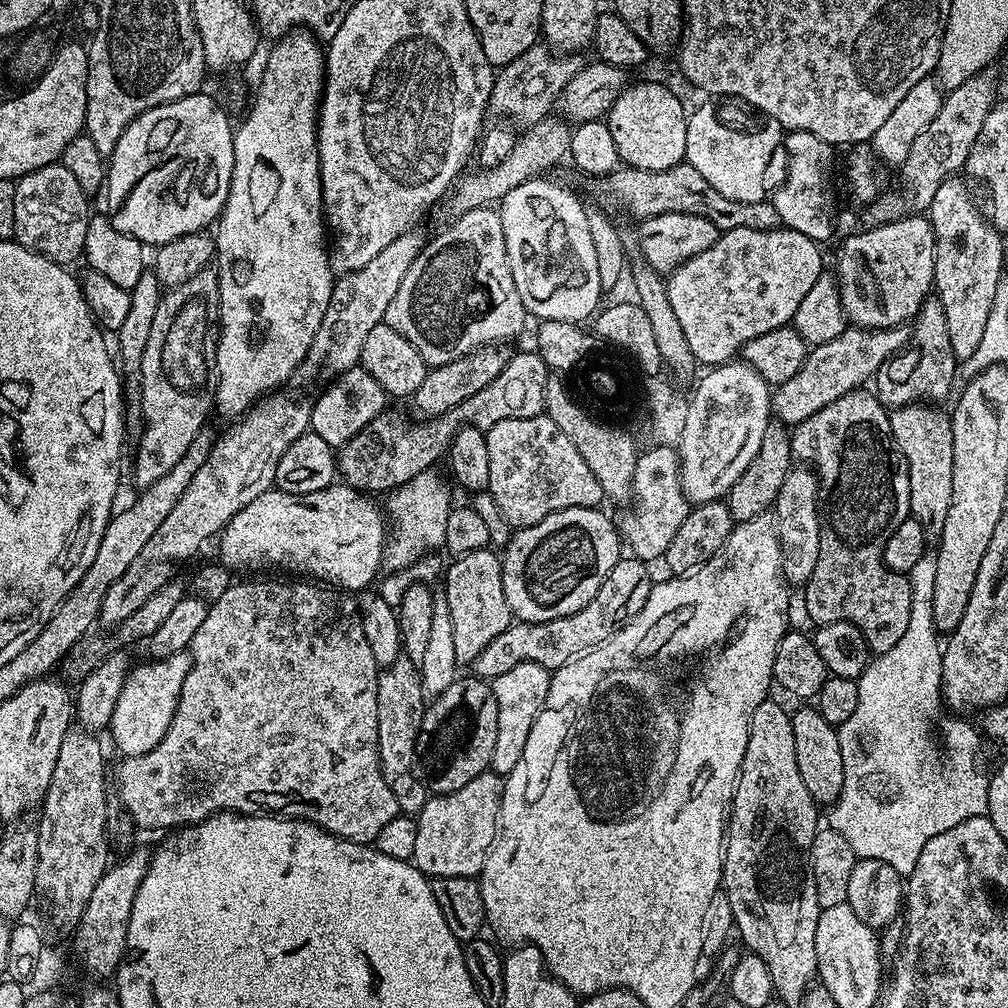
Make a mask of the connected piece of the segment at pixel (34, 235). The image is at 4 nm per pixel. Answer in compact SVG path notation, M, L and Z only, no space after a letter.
M62 163L42 166L15 181L14 237L17 244L50 258L56 264L72 266L84 255L86 230L90 219L89 197L78 186L74 174Z

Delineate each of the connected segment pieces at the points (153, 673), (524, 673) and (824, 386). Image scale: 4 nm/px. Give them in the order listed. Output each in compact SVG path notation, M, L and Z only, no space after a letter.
M182 651L170 654L170 658L152 658L149 661L149 664L135 665L128 681L122 686L122 694L118 694L118 706L114 706L110 733L117 750L121 752L120 756L124 758L146 754L162 742L180 702L190 656L187 651Z
M534 662L510 666L506 674L498 674L495 680L491 681L494 698L498 698L498 742L494 742L491 767L491 771L497 776L507 777L508 773L514 770L514 766L518 766L518 758L522 758L522 750L526 750L526 738L530 738L530 726L534 726L538 714L548 703L551 681L552 672Z
M845 327L838 338L830 338L830 342L815 345L804 359L802 370L790 378L790 382L775 385L772 394L772 414L779 423L795 426L806 422L818 410L830 406L830 402L838 402L842 394L850 394L863 389L864 384L873 379L876 371L892 356L896 355L908 342L910 335L907 327L898 328L857 328Z

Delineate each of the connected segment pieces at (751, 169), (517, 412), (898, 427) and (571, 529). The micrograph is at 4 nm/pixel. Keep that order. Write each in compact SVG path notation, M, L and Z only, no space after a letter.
M712 104L691 109L686 126L684 159L725 198L734 198L734 202L758 202L765 199L764 179L768 176L768 167L776 151L781 151L786 132L777 120L765 119L763 123L757 132L739 132L716 117L716 108Z
M539 351L520 352L509 355L508 364L486 386L470 398L462 401L457 408L446 414L425 419L424 424L407 424L398 413L386 410L374 422L370 422L338 452L338 472L343 483L359 488L365 494L376 492L391 493L404 484L409 484L418 474L429 471L436 463L445 459L446 453L457 430L467 425L485 430L498 426L510 418L534 418L544 412L546 382L550 369L540 357Z
M921 402L907 404L905 408L893 408L890 412L890 430L908 463L910 516L920 523L928 538L939 538L942 526L946 526L954 478L952 422L947 411L939 412L936 408L939 407Z
M599 507L558 510L534 526L511 533L500 565L506 602L517 621L529 624L562 618L582 610L598 594L606 574L622 559L617 525L600 511Z

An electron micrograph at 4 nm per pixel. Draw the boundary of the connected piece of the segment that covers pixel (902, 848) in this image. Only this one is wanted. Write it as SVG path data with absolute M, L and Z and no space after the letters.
M926 550L922 554L922 558L918 558L914 570L910 570L906 575L910 586L910 622L906 626L906 630L902 633L902 638L898 638L895 646L890 646L890 650L875 653L869 659L866 670L860 675L856 681L858 686L858 707L855 708L854 714L850 714L850 718L846 718L844 724L839 725L840 745L842 746L842 766L844 767L844 781L842 782L842 794L837 798L836 803L831 805L829 816L826 816L827 823L838 834L842 834L842 838L846 838L846 842L850 842L850 850L854 850L854 854L861 860L877 860L878 862L886 862L886 866L894 866L894 870L898 870L901 878L907 878L914 870L914 866L918 862L918 854L922 854L922 846L926 846L926 842L930 842L930 838L938 838L938 834L946 834L946 830L954 830L954 826L958 826L958 822L966 822L975 816L987 816L988 814L988 782L989 777L984 776L982 769L976 765L976 751L980 748L980 740L982 736L979 731L976 732L967 724L967 719L952 718L956 720L948 720L944 724L944 749L940 752L940 744L936 741L936 736L932 733L932 715L939 708L942 708L942 636L936 631L936 623L934 622L934 582L938 571L938 562L936 561L936 553L932 550Z

